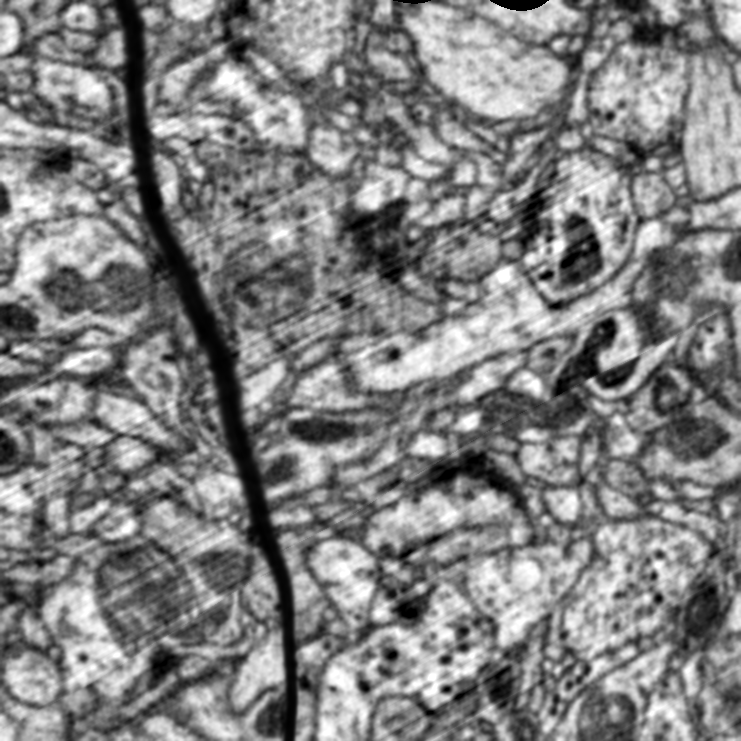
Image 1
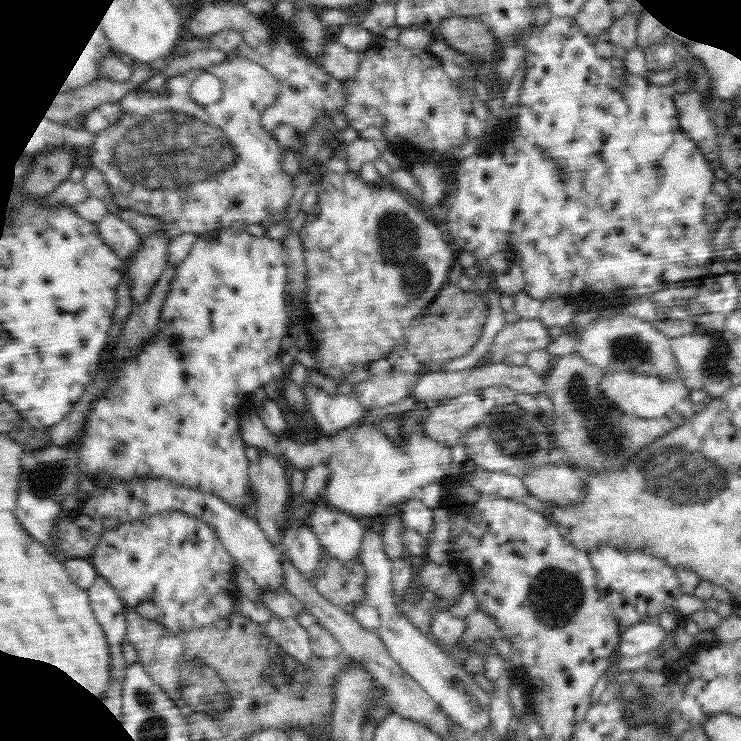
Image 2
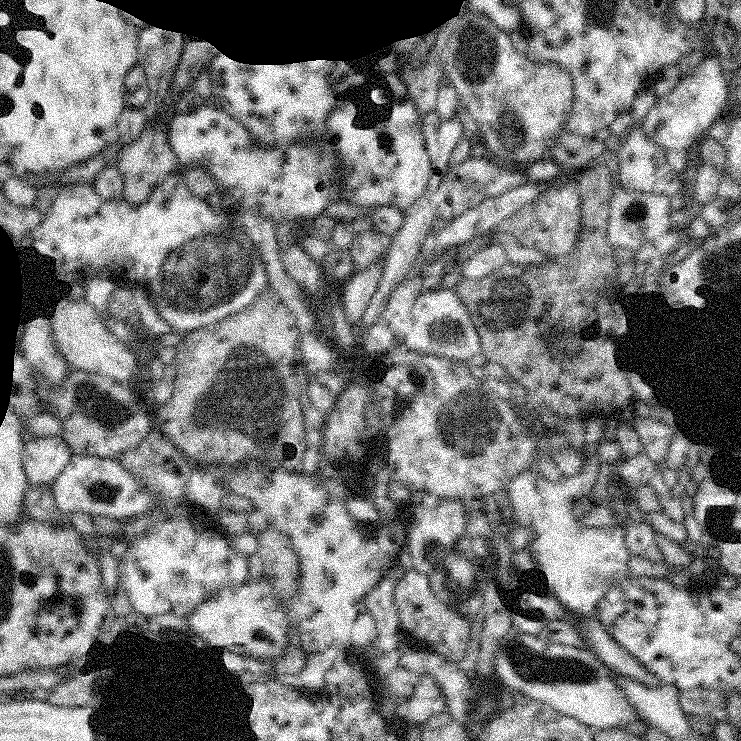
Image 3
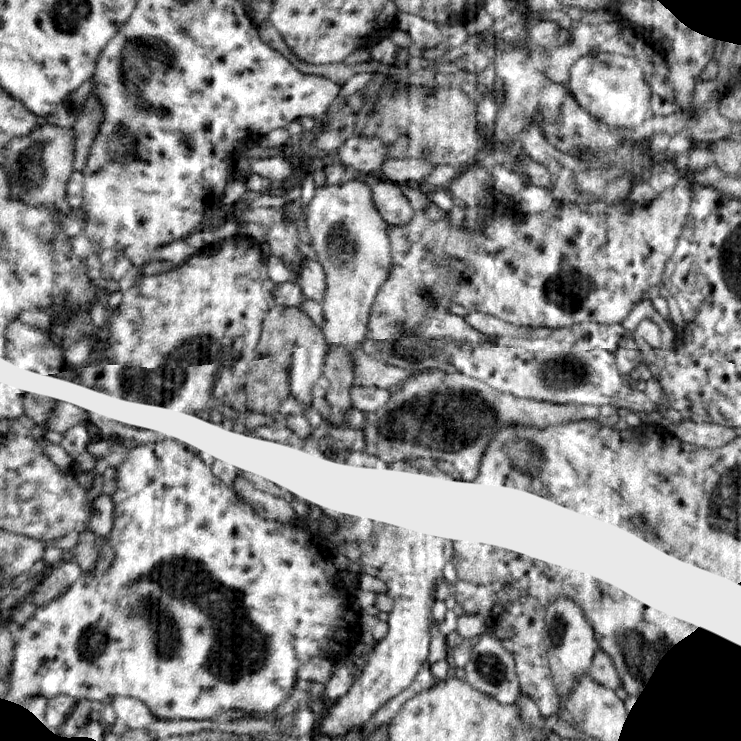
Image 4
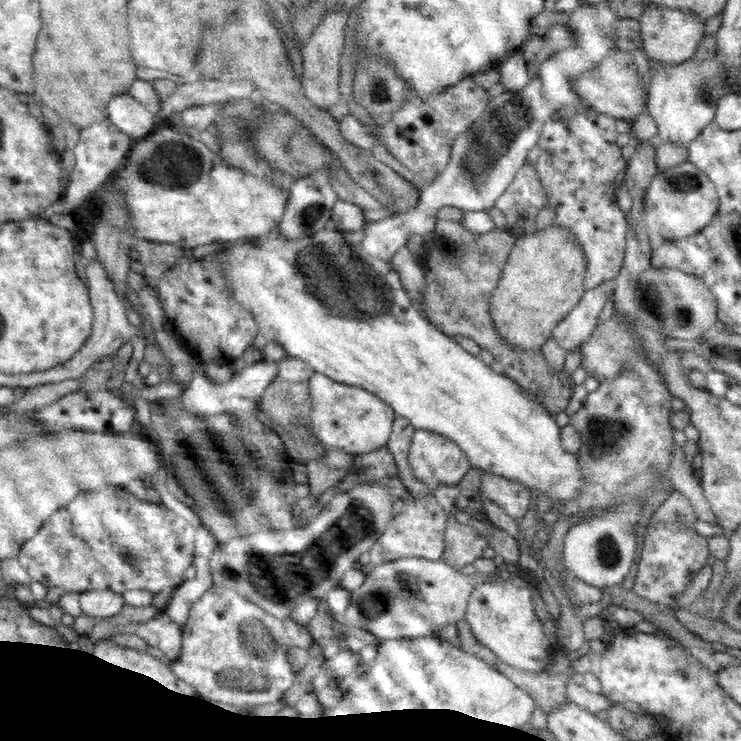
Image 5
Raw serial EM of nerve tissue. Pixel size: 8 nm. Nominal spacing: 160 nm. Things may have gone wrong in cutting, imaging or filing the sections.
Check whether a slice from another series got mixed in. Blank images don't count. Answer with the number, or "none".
5

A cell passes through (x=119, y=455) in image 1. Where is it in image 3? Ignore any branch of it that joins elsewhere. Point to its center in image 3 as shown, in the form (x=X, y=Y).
(x=366, y=248)

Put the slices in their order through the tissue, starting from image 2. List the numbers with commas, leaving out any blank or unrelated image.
2, 4, 3, 1

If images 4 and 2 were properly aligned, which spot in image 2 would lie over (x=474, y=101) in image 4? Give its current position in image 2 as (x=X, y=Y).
(x=338, y=626)

